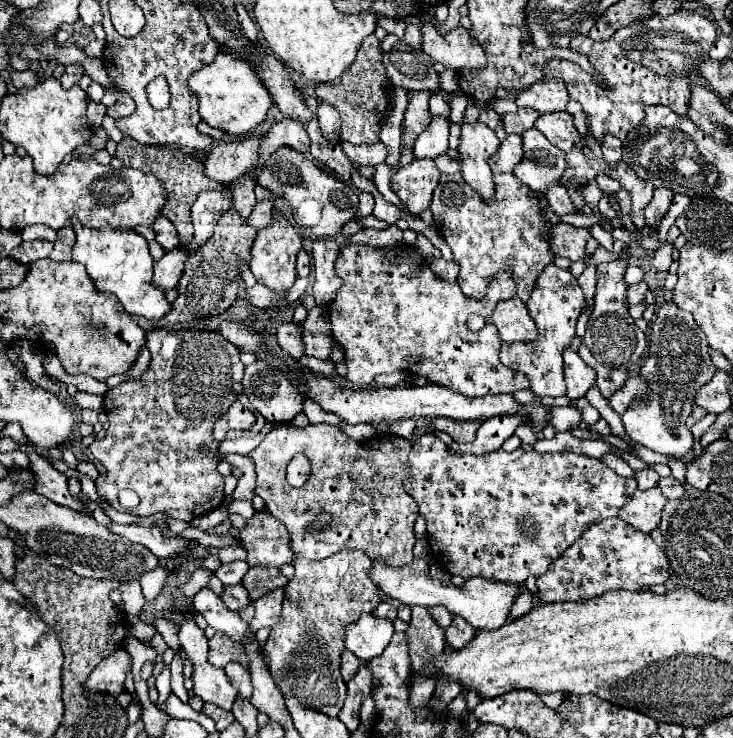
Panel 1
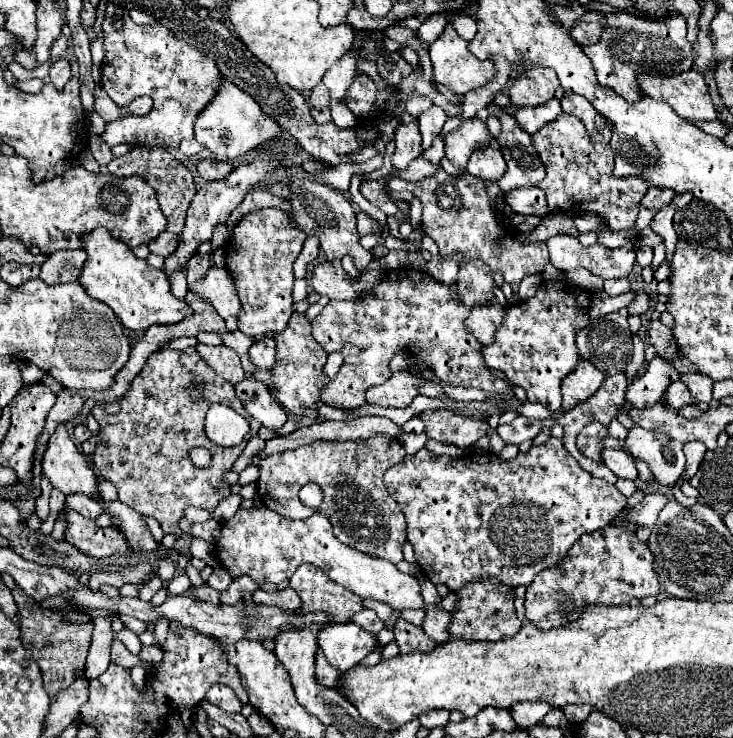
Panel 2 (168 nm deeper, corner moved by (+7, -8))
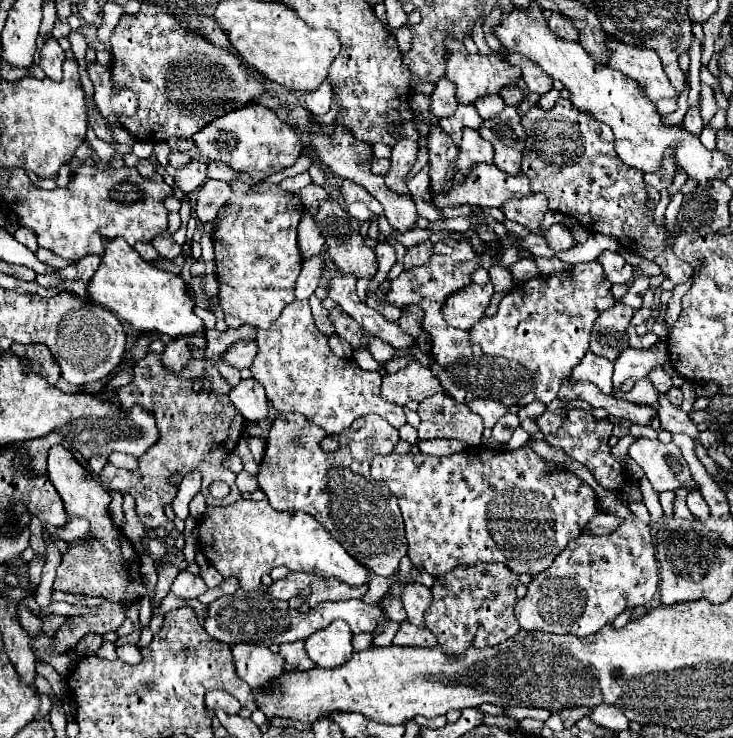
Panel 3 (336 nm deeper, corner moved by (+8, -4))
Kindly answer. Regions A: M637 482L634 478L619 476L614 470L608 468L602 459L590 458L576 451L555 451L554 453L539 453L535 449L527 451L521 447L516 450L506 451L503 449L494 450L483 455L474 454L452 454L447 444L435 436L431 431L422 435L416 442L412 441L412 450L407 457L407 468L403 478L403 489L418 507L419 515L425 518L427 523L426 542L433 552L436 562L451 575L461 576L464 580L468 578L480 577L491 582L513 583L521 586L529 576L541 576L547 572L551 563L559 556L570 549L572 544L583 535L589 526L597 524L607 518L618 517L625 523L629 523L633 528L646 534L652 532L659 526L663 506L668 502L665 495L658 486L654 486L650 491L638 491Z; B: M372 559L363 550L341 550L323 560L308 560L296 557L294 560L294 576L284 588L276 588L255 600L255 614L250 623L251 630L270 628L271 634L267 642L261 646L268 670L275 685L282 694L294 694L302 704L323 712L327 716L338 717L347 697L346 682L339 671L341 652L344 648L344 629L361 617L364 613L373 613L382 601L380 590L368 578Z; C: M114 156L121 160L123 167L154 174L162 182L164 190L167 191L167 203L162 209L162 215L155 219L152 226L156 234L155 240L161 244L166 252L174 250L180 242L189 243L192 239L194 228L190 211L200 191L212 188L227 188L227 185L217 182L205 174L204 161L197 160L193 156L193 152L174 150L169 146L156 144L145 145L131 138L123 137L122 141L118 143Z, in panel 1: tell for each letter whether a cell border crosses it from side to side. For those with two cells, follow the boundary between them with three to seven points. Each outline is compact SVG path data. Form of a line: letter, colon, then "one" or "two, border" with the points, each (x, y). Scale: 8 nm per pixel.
A: two, border (636, 489), (618, 510), (618, 516)
B: two, border (284, 588), (285, 598), (281, 605), (279, 620), (271, 628)
C: two, border (162, 215), (172, 223), (181, 241)

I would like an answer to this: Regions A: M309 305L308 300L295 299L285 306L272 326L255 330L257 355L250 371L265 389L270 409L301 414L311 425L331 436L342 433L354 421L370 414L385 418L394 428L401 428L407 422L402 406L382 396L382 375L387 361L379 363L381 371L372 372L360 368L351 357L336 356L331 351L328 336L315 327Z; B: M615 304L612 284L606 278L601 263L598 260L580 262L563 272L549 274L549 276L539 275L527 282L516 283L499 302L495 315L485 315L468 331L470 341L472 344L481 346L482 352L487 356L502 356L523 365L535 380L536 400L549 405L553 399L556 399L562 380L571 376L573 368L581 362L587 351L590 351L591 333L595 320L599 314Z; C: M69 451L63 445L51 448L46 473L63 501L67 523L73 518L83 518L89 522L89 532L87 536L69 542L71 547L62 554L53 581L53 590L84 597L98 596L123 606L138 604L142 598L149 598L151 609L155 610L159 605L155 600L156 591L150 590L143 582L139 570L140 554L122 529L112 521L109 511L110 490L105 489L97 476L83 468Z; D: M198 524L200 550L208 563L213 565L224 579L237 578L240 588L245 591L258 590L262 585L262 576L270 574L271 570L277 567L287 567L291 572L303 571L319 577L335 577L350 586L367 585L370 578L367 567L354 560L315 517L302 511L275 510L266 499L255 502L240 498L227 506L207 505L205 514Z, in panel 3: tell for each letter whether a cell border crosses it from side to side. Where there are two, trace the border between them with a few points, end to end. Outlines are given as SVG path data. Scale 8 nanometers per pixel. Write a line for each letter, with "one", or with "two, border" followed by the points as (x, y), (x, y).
A: one
B: one
C: one
D: one

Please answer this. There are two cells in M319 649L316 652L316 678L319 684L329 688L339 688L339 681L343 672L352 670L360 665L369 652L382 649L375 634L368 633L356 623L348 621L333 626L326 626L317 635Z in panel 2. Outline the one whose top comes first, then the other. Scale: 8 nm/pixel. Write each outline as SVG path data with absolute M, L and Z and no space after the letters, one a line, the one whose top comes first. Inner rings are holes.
M351 621L326 626L318 633L317 643L328 662L340 673L359 666L369 652L383 647L375 634Z
M321 649L316 652L316 678L319 684L329 688L339 688L339 681L342 676L339 670L333 668L332 664L325 658Z

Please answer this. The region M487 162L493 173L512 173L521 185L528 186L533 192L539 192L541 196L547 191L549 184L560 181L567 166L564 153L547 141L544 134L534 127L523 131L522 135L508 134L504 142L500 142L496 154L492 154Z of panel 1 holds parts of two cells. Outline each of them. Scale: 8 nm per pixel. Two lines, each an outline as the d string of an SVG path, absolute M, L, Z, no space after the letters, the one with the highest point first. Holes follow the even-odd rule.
M534 127L523 131L521 139L523 158L515 166L512 174L521 185L528 186L531 191L539 192L543 196L547 186L558 183L566 170L564 153L547 141L544 134Z
M508 134L504 142L500 142L496 154L492 154L487 162L493 173L513 173L513 169L519 164L521 158L523 158L523 139L521 139L521 135Z

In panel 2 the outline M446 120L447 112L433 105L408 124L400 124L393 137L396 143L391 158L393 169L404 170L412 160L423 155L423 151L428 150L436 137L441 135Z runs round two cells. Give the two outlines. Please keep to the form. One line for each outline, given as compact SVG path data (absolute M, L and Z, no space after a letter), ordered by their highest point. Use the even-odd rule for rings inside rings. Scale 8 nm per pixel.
M435 105L417 117L423 151L428 150L432 146L432 143L435 142L436 137L441 135L440 132L442 132L442 126L444 126L446 120L447 112Z
M414 117L408 124L400 124L394 132L393 142L396 143L391 158L393 169L404 170L412 160L423 155L417 118Z

